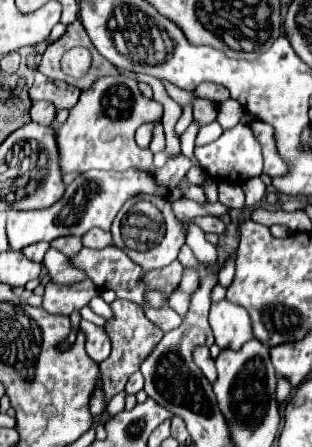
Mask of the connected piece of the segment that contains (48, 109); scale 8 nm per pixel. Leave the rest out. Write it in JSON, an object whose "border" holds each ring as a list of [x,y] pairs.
{"border":[[[35,101],[31,107],[31,119],[41,125],[53,125],[55,113],[57,113],[55,105],[47,103],[47,101]]]}

